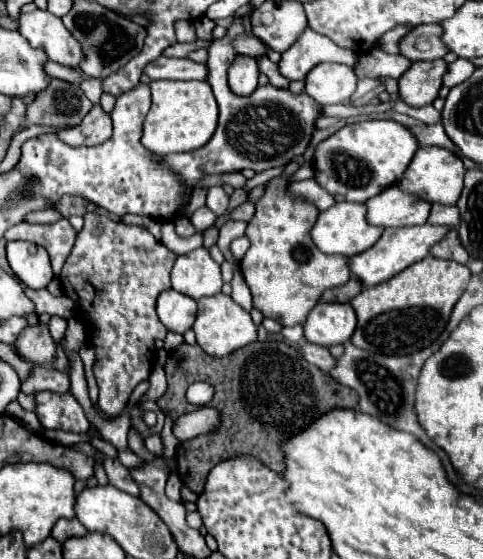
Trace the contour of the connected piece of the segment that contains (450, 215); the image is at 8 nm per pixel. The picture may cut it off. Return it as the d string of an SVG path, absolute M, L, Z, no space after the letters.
M433 204L429 224L445 224L457 228L459 220L459 208L457 206L443 206L443 204Z

